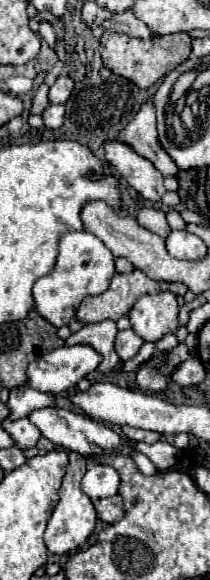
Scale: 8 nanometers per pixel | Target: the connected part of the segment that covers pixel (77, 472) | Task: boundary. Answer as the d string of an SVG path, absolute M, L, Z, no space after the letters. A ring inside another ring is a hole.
M69 452L69 466L59 490L59 504L55 506L45 530L45 546L51 554L67 554L77 550L81 544L87 542L89 534L95 530L97 516L95 516L93 502L89 500L87 494L81 492L81 486L79 486L85 470L87 470L87 460L79 452Z

